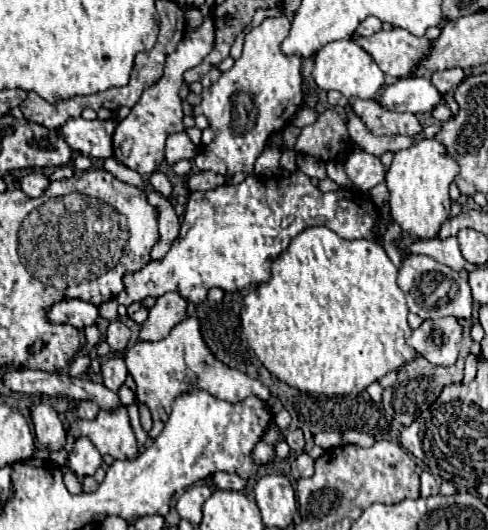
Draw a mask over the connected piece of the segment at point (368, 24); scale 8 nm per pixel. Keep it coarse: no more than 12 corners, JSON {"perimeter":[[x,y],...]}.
{"perimeter":[[368,17],[358,25],[354,37],[368,35],[382,29],[380,19]]}

